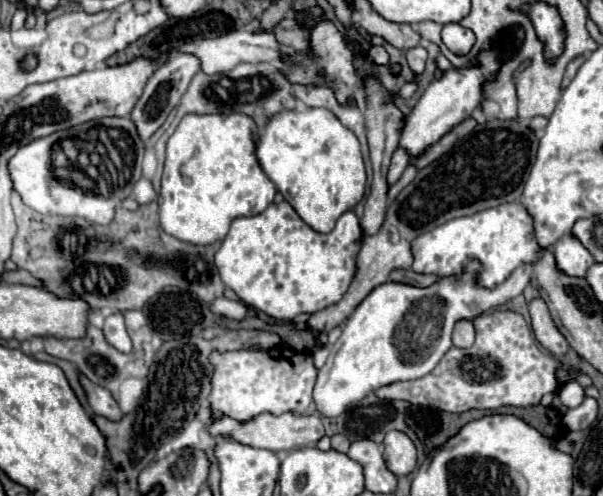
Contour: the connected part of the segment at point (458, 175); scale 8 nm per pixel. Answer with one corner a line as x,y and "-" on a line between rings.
519,118
487,120
485,124
477,124
471,134
455,142
451,152
421,168
415,180
401,190
401,194
387,208
387,218
381,230
373,236
363,238
363,246
357,256
357,276
353,278
343,300
309,316
307,328
319,334
331,332
335,326
341,326
351,316
357,304
375,286
389,280
391,270
411,268
411,242
419,234
425,234
427,230
433,230
435,226
441,226
443,222
459,216
475,214
479,210
493,208
505,202
517,202
523,194
527,174
535,164
537,148
537,134
527,126
527,122
521,122

